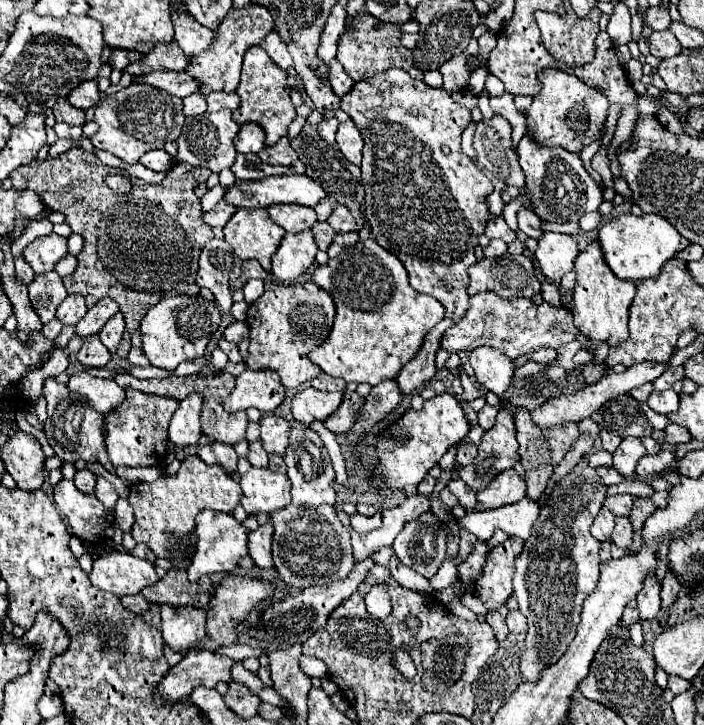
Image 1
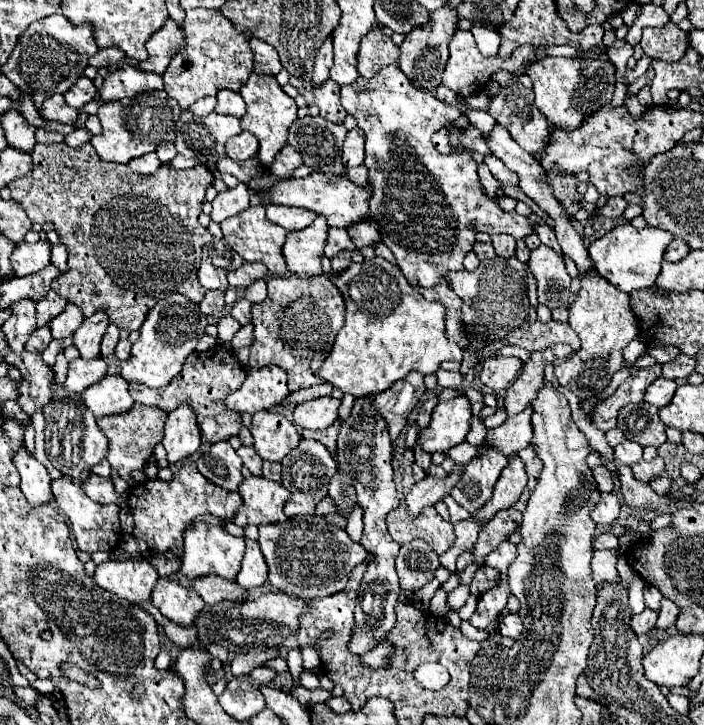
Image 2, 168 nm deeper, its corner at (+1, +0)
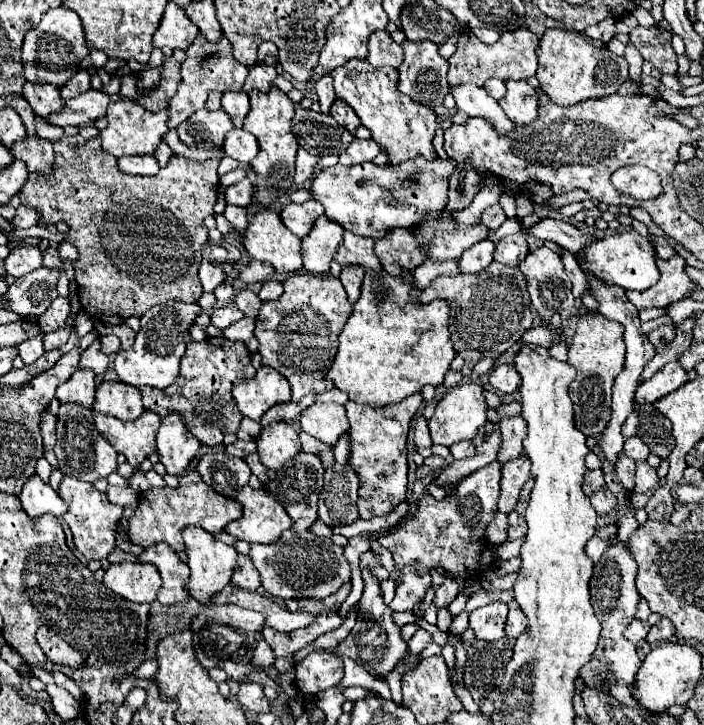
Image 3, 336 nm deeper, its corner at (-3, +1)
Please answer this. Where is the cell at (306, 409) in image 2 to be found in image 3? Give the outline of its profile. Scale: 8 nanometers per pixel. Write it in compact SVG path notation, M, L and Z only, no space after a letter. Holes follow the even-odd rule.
M314 403L300 415L300 427L304 433L320 439L326 445L336 445L348 431L346 409L336 403Z

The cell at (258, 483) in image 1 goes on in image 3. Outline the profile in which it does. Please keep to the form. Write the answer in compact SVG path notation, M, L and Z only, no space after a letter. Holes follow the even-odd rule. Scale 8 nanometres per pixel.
M246 485L236 501L242 505L242 517L226 525L226 533L246 543L272 543L284 529L292 527L292 519L280 503L266 493L266 489L252 489Z

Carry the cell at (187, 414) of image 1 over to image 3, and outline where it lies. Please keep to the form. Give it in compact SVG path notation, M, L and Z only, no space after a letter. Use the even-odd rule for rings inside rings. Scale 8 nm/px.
M170 413L162 419L156 433L156 453L168 475L182 475L188 463L196 457L200 441L190 435L178 413Z

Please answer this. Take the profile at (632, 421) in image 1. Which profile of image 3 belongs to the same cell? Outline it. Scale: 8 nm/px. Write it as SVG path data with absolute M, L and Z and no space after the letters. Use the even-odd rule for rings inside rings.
M652 403L640 405L638 437L660 459L668 459L670 451L674 449L674 437L670 433L670 421L662 413L658 413L658 409Z

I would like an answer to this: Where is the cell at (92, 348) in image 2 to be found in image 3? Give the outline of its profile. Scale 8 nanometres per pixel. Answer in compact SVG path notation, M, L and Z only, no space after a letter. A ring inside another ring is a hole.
M98 339L94 341L94 345L90 345L82 357L80 357L80 367L82 369L92 369L96 375L102 375L108 367L108 357L100 351L100 345L98 345Z

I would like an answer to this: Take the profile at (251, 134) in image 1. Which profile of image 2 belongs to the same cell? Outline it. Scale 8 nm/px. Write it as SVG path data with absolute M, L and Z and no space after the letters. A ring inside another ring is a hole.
M240 132L226 142L226 156L232 160L248 160L258 152L258 140L250 132Z

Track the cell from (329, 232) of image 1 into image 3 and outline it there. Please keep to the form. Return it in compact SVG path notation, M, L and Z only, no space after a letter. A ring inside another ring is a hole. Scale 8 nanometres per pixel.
M344 233L344 241L334 257L342 267L358 265L372 271L382 271L382 265L374 253L374 241L370 237L358 237L354 233Z

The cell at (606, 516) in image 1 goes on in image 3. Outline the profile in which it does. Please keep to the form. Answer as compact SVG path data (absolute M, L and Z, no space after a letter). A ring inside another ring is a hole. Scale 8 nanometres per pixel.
M602 487L602 489L594 491L590 501L592 501L592 507L598 515L610 515L618 507L618 501L616 501L616 497L612 495L612 491L608 487Z

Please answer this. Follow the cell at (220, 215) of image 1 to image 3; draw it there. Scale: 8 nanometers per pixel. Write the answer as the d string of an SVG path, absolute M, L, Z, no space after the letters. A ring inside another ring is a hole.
M244 177L242 181L238 181L236 185L230 185L224 193L226 201L232 203L232 205L240 205L240 207L248 207L250 205L250 197L252 197L254 189L252 189L252 183L248 177Z

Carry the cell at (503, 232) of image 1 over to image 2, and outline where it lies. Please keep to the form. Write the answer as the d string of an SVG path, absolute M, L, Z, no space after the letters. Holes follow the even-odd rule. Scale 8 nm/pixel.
M492 234L492 246L494 246L494 250L496 250L498 256L510 258L510 256L514 256L516 240L510 238L508 234Z

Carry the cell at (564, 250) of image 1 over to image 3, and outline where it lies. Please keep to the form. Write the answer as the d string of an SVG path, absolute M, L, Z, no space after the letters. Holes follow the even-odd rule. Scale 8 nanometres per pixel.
M540 247L530 251L520 263L520 271L528 281L532 307L544 319L574 309L572 283L562 267L562 259L552 249Z

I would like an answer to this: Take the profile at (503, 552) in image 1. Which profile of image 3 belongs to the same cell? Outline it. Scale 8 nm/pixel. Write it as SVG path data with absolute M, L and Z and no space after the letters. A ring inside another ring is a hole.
M502 601L490 603L470 613L470 629L474 631L476 639L482 641L498 641L504 637L508 607Z

